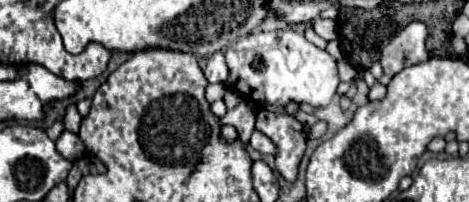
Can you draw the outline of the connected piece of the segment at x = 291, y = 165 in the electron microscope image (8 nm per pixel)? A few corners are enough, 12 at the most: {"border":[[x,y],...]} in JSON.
{"border":[[261,108],[257,130],[277,146],[275,168],[293,182],[305,152],[305,126]]}

